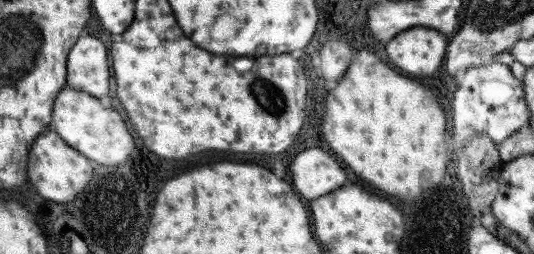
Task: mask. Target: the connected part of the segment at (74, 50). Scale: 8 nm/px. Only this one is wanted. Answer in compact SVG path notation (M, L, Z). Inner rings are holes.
M85 34L75 41L66 56L65 86L98 99L107 94L109 68L101 40Z

